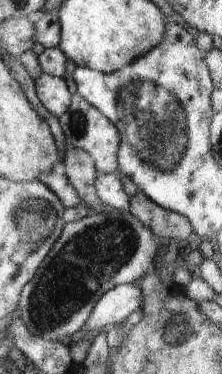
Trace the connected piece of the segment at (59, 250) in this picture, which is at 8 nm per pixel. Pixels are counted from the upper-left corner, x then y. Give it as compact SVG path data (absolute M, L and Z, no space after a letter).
M94 210L81 221L67 223L51 251L45 255L37 273L33 275L33 280L29 281L24 293L21 293L21 320L32 335L69 345L71 337L84 329L85 321L89 320L97 299L116 288L119 283L138 284L157 253L159 239L153 235L151 229L137 221L129 210Z

